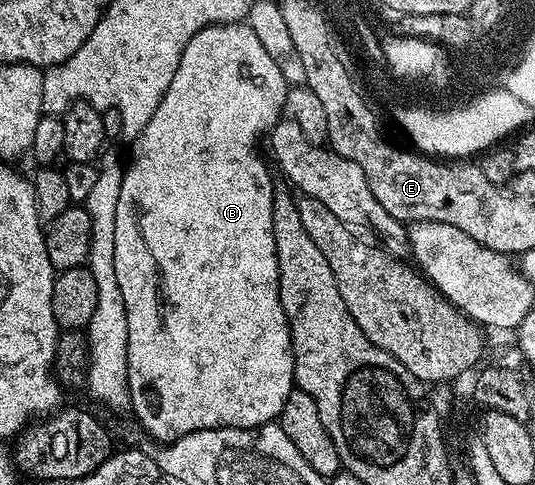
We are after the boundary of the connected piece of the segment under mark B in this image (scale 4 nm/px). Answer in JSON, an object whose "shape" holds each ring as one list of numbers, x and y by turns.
{"shape":[[221,22,204,26,186,44,178,60,178,68,158,108,154,108,154,116,150,116,150,124,146,124,146,128,135,135,132,155,127,155,122,192,118,192,118,213,114,215,114,276,118,276,118,288,126,304,126,364,132,397,131,413,136,414,141,428,149,434,145,435,157,443,173,442,190,432,215,430,217,426,237,426,251,430,267,422,276,422,286,404,286,396,290,396,294,389,296,377,292,359,292,333,280,303,278,256,272,231,274,178,268,175,268,166,256,151,260,137,263,134,265,137,281,121,289,89,287,80,282,76,282,68,270,60,270,52,262,48,258,36,254,36,247,24]]}

